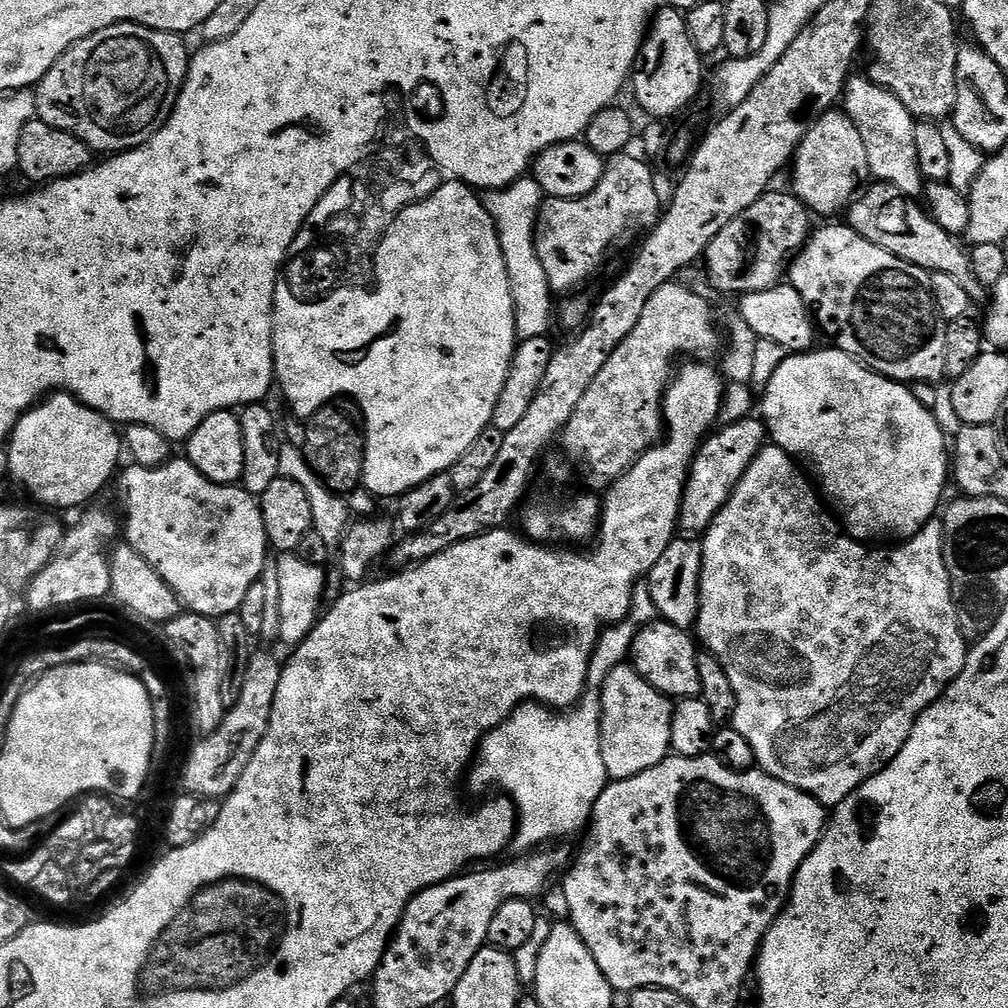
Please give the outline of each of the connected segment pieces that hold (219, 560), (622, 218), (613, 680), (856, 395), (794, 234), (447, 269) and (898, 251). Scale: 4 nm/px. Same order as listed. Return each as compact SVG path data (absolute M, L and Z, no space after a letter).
M173 458L167 464L158 466L157 468L138 468L128 466L128 469L121 471L118 476L120 480L120 504L124 507L124 520L122 516L122 536L135 552L141 556L146 562L150 562L150 566L156 573L165 580L170 586L170 590L174 590L174 594L180 599L181 605L187 611L196 612L199 616L211 616L219 618L230 614L231 612L239 612L242 606L242 598L246 598L246 594L250 590L250 586L260 583L260 575L263 572L263 562L270 557L270 549L268 539L266 538L266 522L262 522L262 510L260 509L260 501L255 496L251 496L246 489L235 484L215 484L210 482L210 478L206 478L195 468L187 458Z
M627 151L607 157L602 178L590 194L578 198L549 196L540 205L536 219L536 249L553 293L575 293L579 284L586 283L603 266L608 251L631 228L648 230L660 219L662 200L660 204L656 176L647 159L639 160L632 155Z
M627 663L618 665L600 690L600 745L609 781L625 780L658 766L670 754L673 701L640 677Z
M835 346L819 348L789 354L782 362L782 366L778 366L778 370L774 370L774 378L770 378L768 389L762 394L762 400L764 400L762 419L767 435L770 437L771 443L777 444L789 456L799 458L801 461L808 460L807 467L809 469L812 467L816 471L815 479L818 481L819 491L830 501L831 511L843 521L842 527L848 535L861 542L906 541L914 534L918 534L918 530L922 530L922 526L933 519L941 507L940 499L944 496L944 483L947 480L949 483L950 480L949 441L944 441L944 432L940 429L935 414L932 413L933 409L929 405L918 402L915 391L907 383L892 380L888 376L868 368L861 360L855 360L841 348Z
M769 190L738 218L726 222L702 257L708 280L720 292L757 292L771 288L785 275L786 265L803 248L810 235L810 213L791 191Z
M449 179L444 192L436 200L428 200L424 208L412 208L400 216L400 224L392 228L392 236L384 240L384 252L380 252L380 292L376 296L360 296L360 292L344 292L344 296L332 296L328 304L316 304L316 308L300 308L292 304L288 288L276 288L276 303L272 321L272 357L276 363L275 383L284 391L292 412L301 418L313 416L324 404L331 404L337 398L355 400L364 413L364 466L362 484L373 497L393 496L399 498L414 486L426 482L431 476L447 473L448 469L474 446L474 438L482 434L492 423L494 406L506 374L510 370L512 356L516 353L518 337L516 335L516 311L514 298L510 290L510 278L506 274L506 262L502 258L502 246L498 242L498 230L486 210L483 199L473 189L460 181Z
M872 182L848 205L846 223L859 236L866 238L866 242L874 242L874 246L882 246L882 250L914 266L925 268L930 274L933 272L950 274L950 278L960 283L962 290L966 290L972 301L980 302L980 299L983 301L986 290L982 282L974 278L965 245L963 243L960 245L961 241L957 237L942 230L942 226L938 226L938 222L934 222L931 215L921 205L920 209L916 204L919 203L913 197L902 194L898 186Z

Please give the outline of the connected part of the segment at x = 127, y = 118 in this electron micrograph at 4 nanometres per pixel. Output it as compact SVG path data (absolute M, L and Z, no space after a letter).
M115 24L106 30L98 30L98 34L90 34L90 38L80 40L54 62L54 66L47 72L34 89L36 97L36 116L42 122L62 130L66 134L74 134L87 148L96 154L119 154L130 148L137 148L145 144L170 118L170 114L176 105L176 99L180 97L180 91L184 88L184 80L188 77L188 61L190 59L190 48L184 45L185 37L178 32L167 32L166 30L154 30L141 24Z

